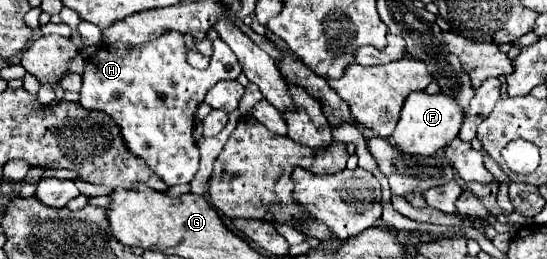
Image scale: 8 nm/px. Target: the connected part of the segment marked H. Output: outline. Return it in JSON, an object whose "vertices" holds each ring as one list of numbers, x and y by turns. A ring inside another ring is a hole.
{"vertices":[[166,32,160,40,140,46,112,44,100,48,86,60,80,106,98,110,120,126,126,148,142,158,168,186,186,184,198,172,198,148,192,138,194,118,206,92,220,80,236,80,242,74,240,62,228,44,214,40,214,54,206,70,196,70,186,62,186,44,180,32]]}

